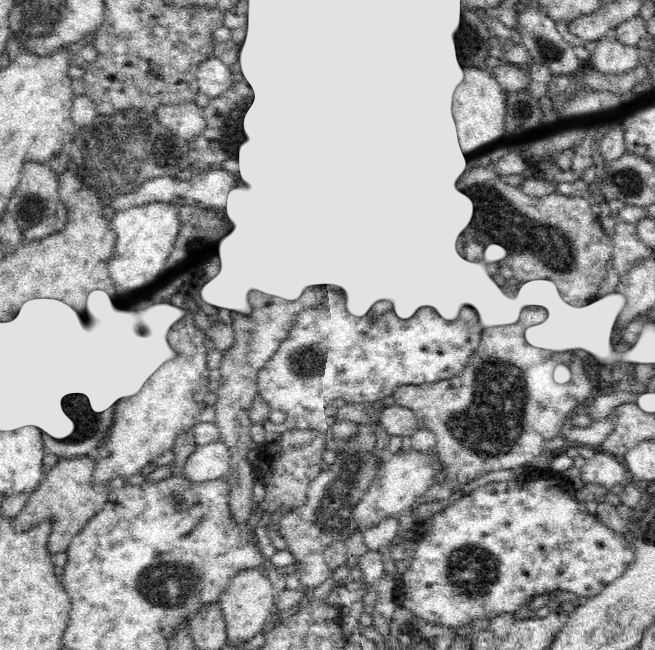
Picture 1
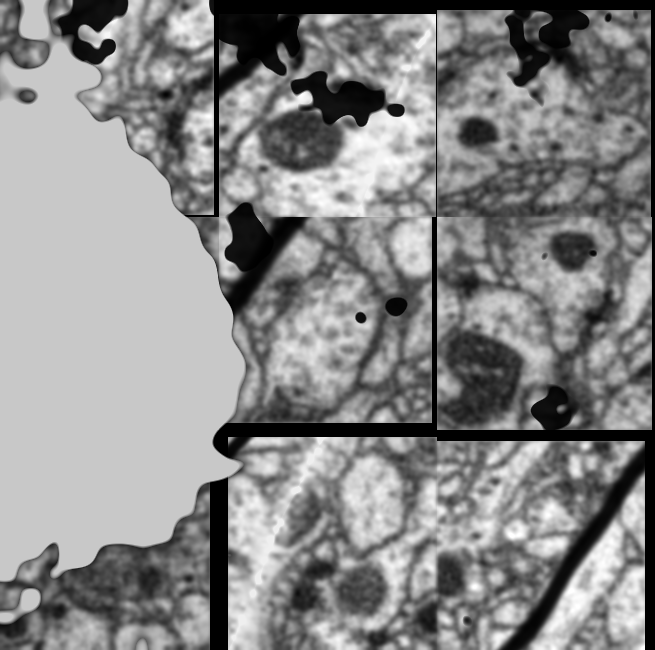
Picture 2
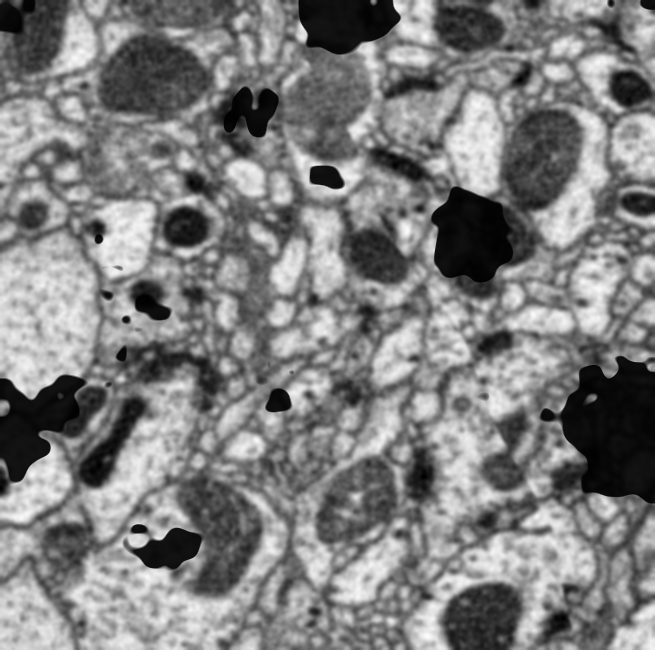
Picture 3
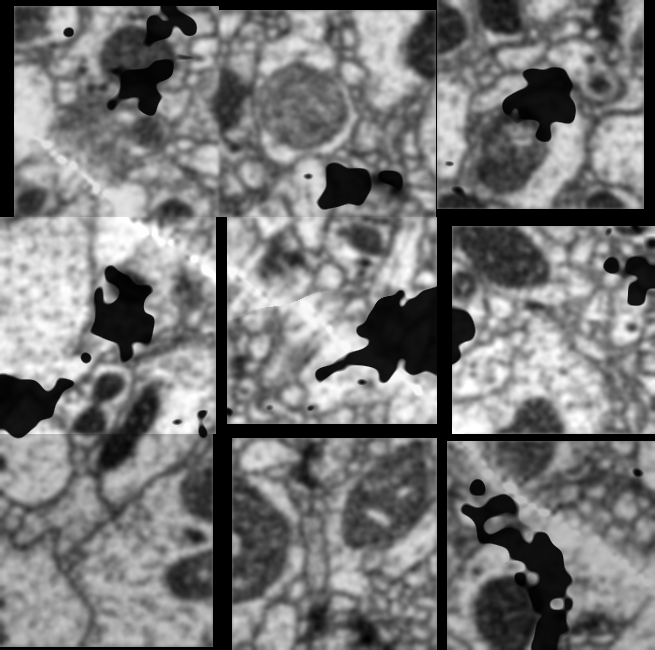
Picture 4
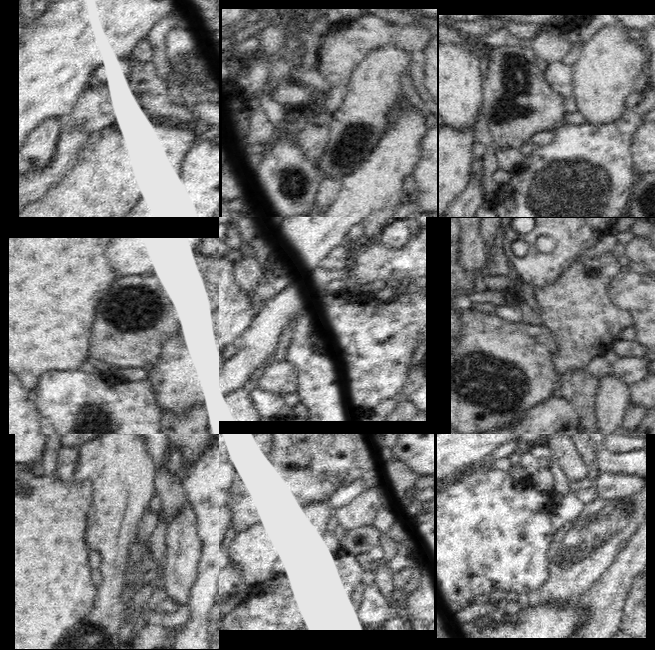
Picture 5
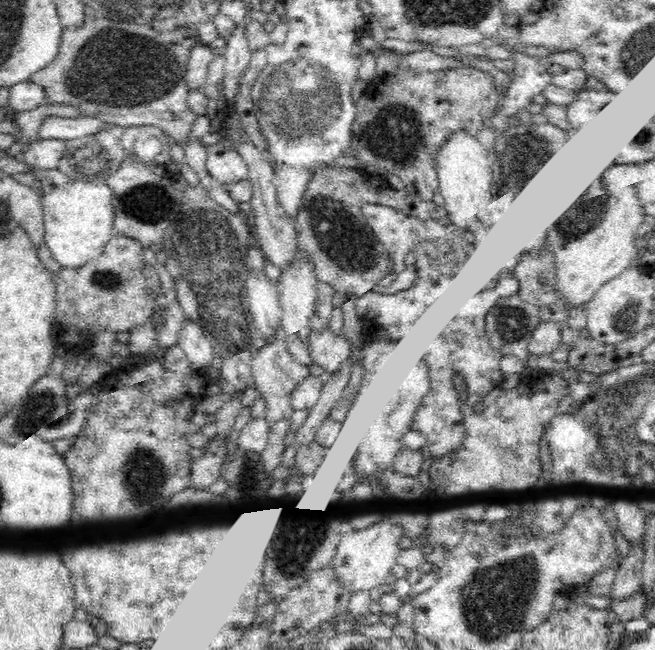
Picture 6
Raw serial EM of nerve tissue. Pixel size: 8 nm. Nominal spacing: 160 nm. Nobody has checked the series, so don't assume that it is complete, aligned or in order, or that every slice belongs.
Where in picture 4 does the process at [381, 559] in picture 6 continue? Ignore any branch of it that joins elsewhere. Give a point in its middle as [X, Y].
[419, 543]

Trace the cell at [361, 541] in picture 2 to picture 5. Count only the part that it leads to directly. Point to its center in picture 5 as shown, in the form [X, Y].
[604, 75]

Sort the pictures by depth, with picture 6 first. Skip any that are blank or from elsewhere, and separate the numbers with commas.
6, 3, 4, 1, 2, 5

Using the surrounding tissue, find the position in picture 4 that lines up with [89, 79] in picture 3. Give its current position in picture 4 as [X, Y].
[73, 65]

